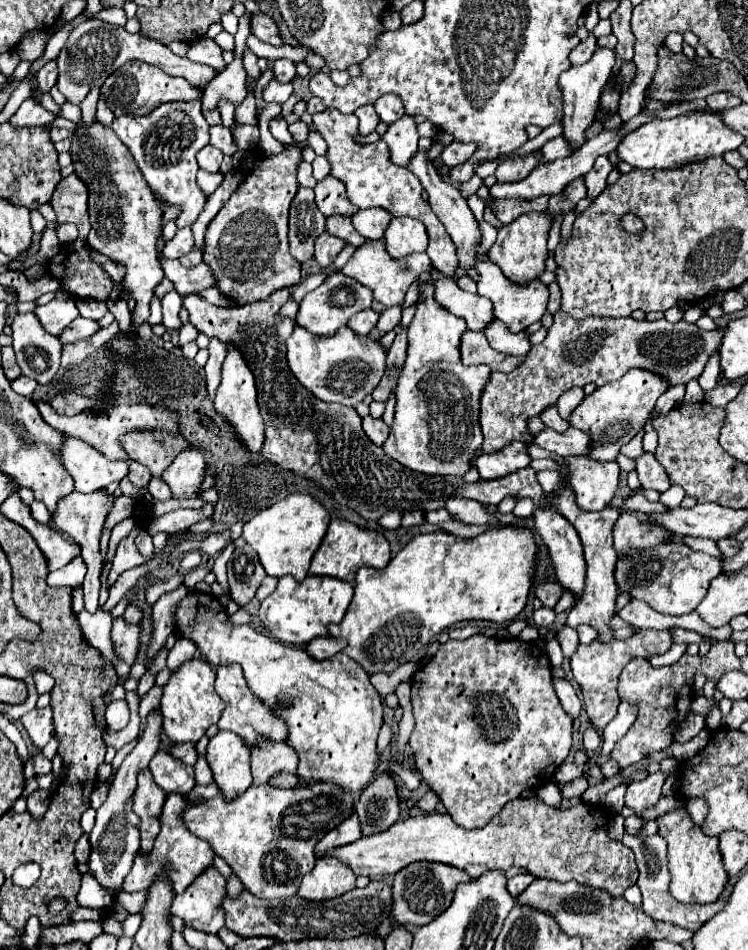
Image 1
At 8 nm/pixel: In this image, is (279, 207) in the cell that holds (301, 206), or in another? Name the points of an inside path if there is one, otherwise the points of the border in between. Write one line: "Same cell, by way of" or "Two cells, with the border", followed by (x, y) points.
Two cells, with the border (300, 186), (290, 205), (288, 243), (291, 254), (302, 265)

